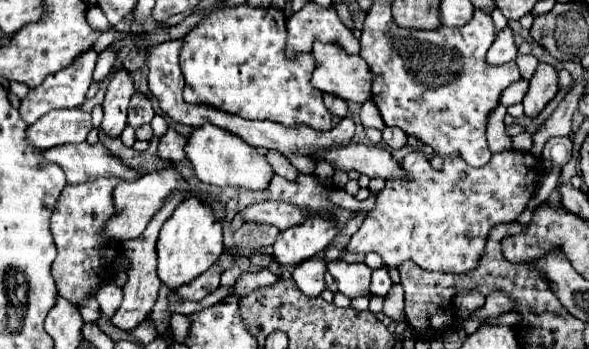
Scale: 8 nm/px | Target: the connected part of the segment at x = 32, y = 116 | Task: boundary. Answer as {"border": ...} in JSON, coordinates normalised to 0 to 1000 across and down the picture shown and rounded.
{"border":[[[153,140],[149,152],[139,152],[132,163],[132,175],[126,175],[119,186],[119,198],[105,198],[105,209],[88,209],[85,221],[78,221],[78,232],[71,232],[71,244],[51,255],[51,266],[37,284],[37,307],[34,307],[37,341],[41,347],[65,347],[81,318],[136,307],[146,289],[146,266],[149,266],[149,249],[156,238],[156,209],[160,209],[163,163],[166,163],[166,152],[160,140]]]}

